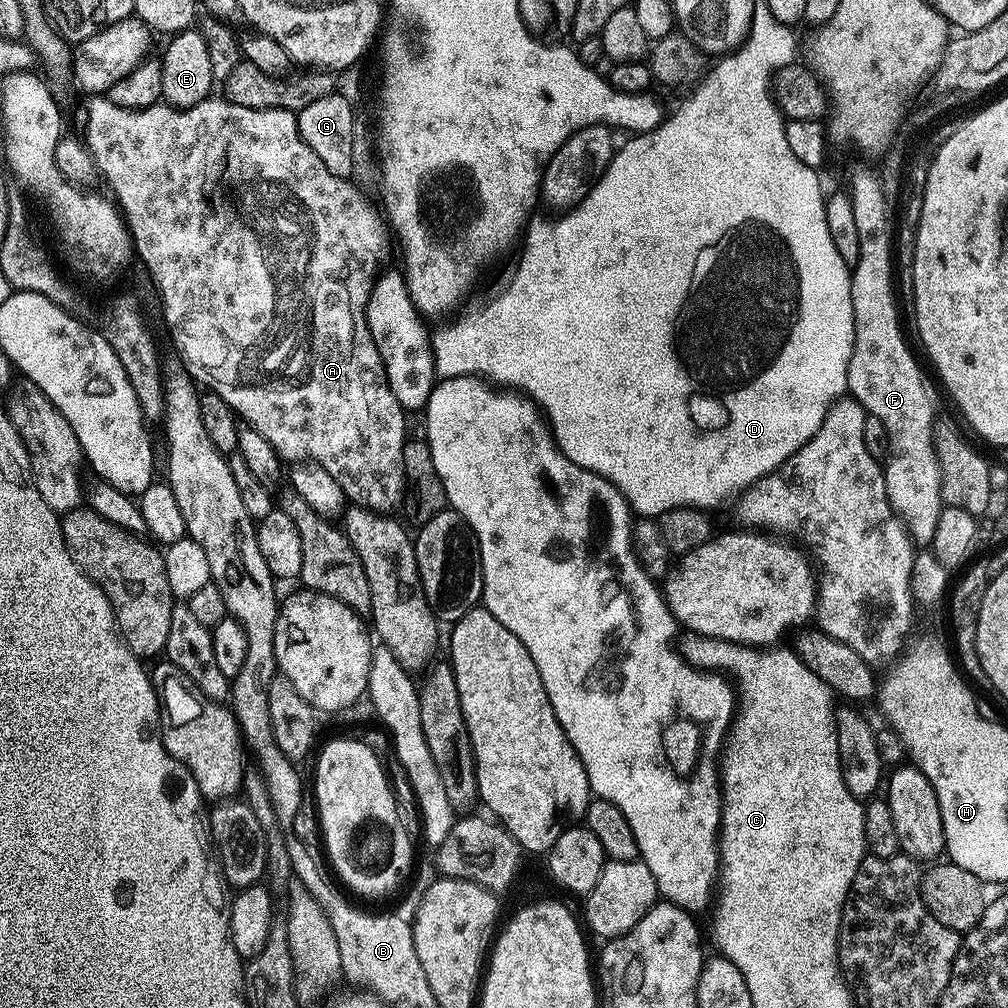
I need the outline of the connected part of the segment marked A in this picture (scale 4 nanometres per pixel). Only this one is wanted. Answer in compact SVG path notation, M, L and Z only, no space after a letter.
M96 94L84 108L82 136L97 173L108 183L128 225L132 246L149 256L160 275L176 345L201 385L220 395L236 414L244 415L250 428L266 438L280 463L319 465L339 485L342 494L350 498L350 506L354 506L361 521L400 524L408 516L408 475L404 461L406 417L398 410L398 402L394 402L385 361L376 350L366 322L372 289L380 283L386 269L384 232L371 206L355 188L357 185L351 179L330 174L318 154L302 142L296 113L281 108L258 110L238 106L227 98L216 99L209 98L189 108L173 108L167 102L151 104L148 108L123 108Z

